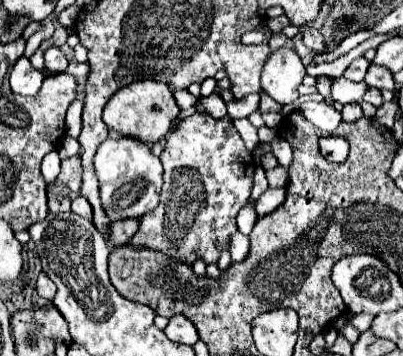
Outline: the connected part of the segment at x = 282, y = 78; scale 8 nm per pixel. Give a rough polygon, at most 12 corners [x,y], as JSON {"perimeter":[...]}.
{"perimeter":[[294,48],[274,50],[262,90],[288,106],[306,68]]}

